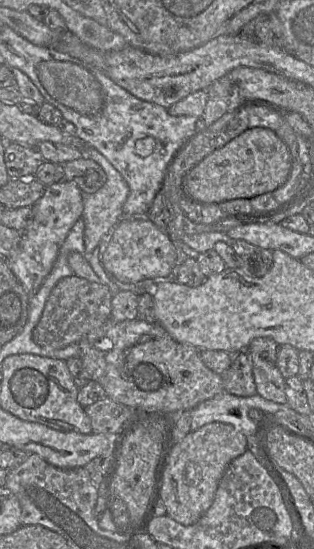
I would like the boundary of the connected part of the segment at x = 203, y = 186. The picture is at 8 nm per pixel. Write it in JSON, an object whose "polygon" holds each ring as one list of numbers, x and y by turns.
{"polygon":[[252,128,215,150,185,176,184,191,201,203,221,203,234,199,252,199,283,185,291,171,287,145,268,128]]}

